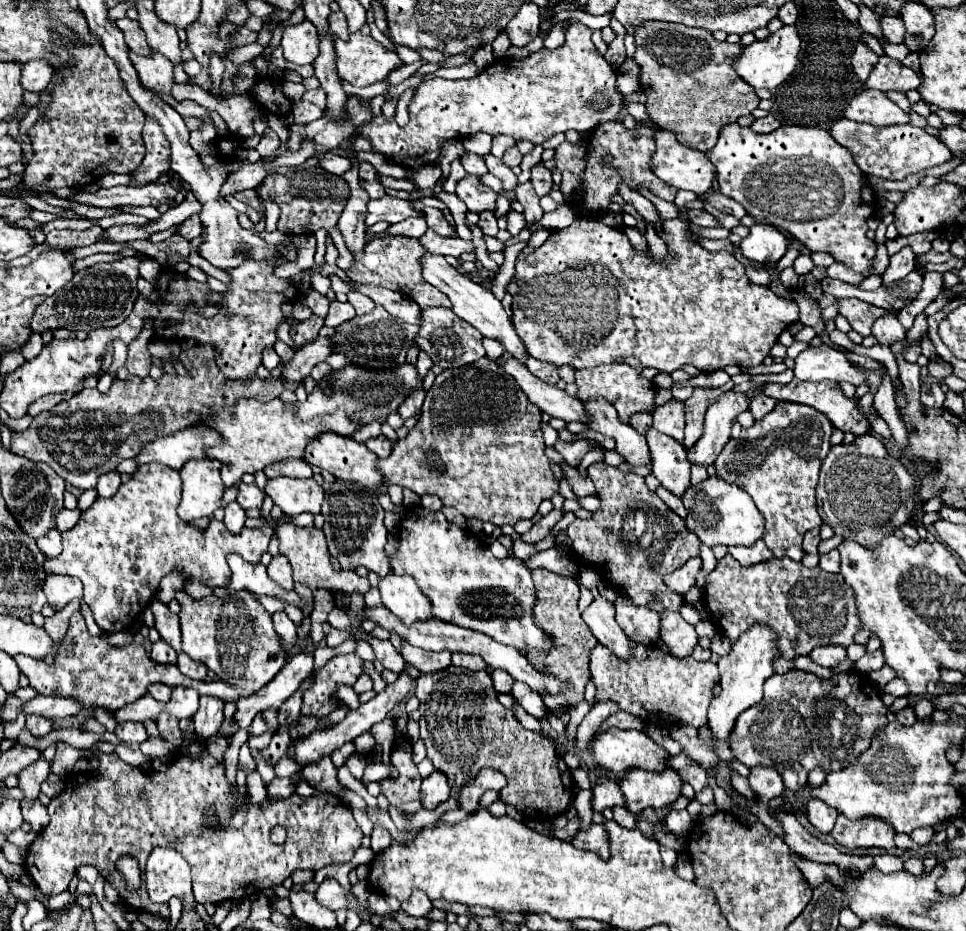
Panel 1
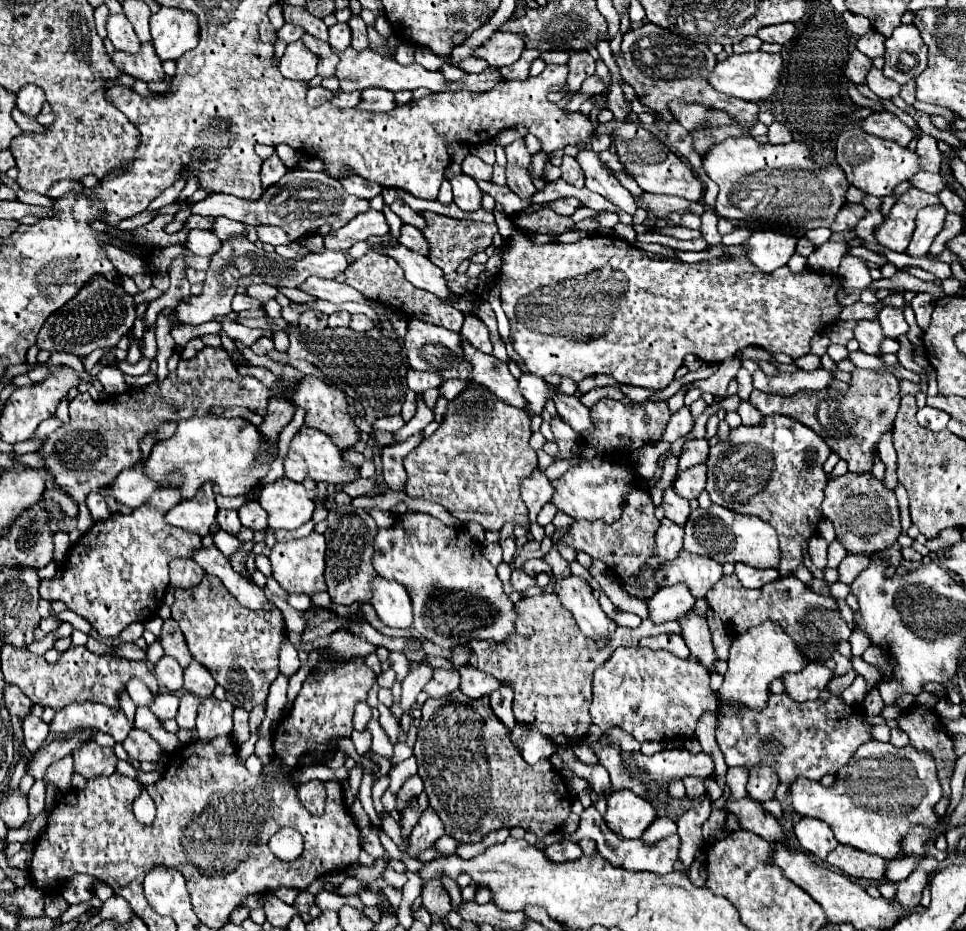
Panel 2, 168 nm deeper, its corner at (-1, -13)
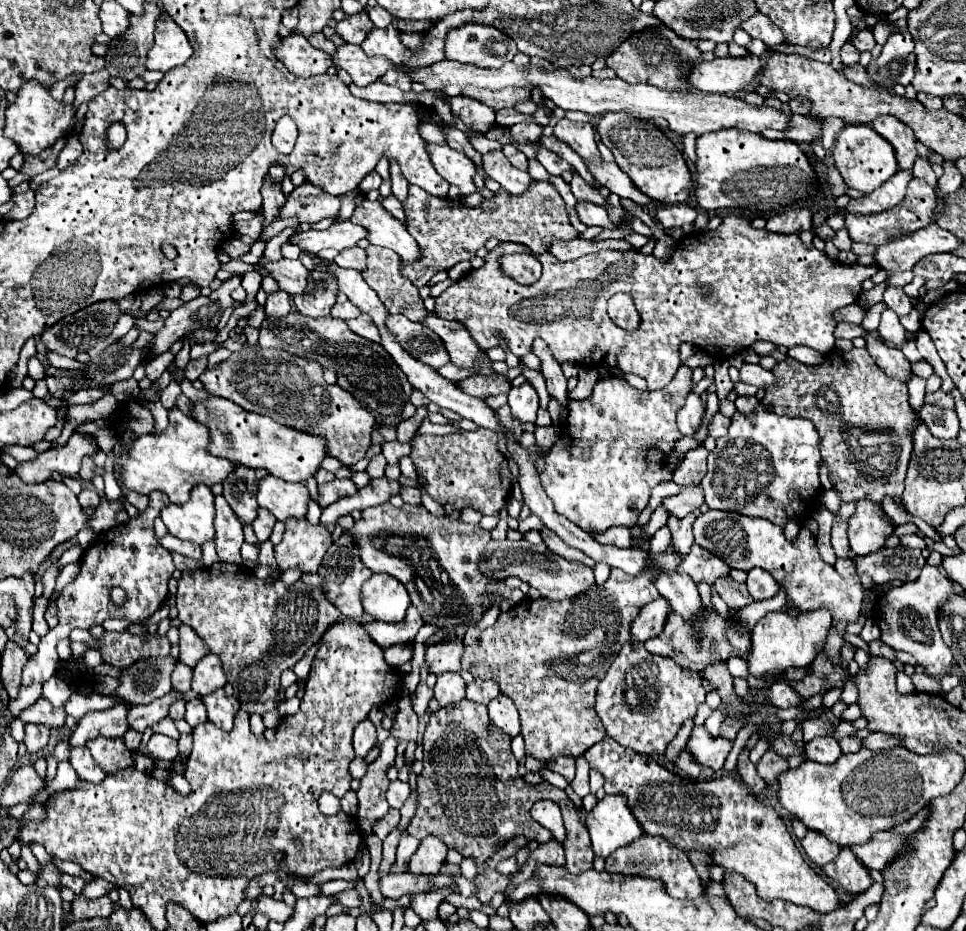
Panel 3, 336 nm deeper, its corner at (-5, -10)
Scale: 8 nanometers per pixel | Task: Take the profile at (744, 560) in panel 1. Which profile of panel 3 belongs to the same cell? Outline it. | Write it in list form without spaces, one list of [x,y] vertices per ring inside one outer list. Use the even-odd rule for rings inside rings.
[[[754,568],[748,572],[746,586],[748,586],[748,592],[754,600],[774,598],[780,590],[780,586],[774,584],[774,578],[768,572],[762,572],[762,568]]]

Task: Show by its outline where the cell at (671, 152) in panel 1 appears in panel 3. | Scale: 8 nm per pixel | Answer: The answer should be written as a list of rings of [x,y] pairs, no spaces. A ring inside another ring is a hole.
[[[614,112],[614,114],[604,114],[598,120],[596,130],[600,134],[600,140],[614,154],[614,160],[620,166],[620,170],[632,180],[632,184],[642,194],[650,196],[660,204],[680,204],[688,200],[692,190],[690,170],[680,150],[664,136],[660,128],[656,128],[648,120],[640,120],[624,112]]]

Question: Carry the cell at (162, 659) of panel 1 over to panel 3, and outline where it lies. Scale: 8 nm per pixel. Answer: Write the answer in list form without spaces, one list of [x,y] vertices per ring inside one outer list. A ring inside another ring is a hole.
[[[178,662],[174,672],[172,672],[172,690],[188,694],[192,690],[190,684],[192,684],[192,668],[182,664],[182,662]]]

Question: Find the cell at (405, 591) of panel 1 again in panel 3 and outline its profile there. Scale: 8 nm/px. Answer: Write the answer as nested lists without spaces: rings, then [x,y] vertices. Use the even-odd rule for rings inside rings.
[[[372,574],[362,588],[362,606],[374,620],[402,622],[410,606],[410,598],[406,588],[402,588],[394,576]]]

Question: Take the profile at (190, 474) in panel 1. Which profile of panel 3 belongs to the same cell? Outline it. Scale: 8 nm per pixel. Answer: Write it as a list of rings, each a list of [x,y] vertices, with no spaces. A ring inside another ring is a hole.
[[[194,486],[188,502],[168,504],[160,518],[172,536],[204,544],[214,538],[214,496],[208,486]]]

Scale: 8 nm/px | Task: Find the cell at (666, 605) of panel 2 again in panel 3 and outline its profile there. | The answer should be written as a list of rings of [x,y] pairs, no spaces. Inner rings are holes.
[[[658,598],[650,604],[646,604],[640,614],[634,618],[634,624],[630,626],[630,636],[636,642],[646,642],[650,638],[656,638],[666,622],[666,616],[670,612],[670,604],[666,604],[666,600]]]

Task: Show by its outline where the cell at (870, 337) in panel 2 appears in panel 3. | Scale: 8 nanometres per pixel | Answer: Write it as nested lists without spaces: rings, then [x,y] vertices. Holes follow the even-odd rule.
[[[868,332],[866,334],[866,340],[868,340],[868,354],[874,358],[874,362],[886,372],[886,376],[890,378],[896,378],[900,382],[908,382],[910,380],[910,362],[908,358],[894,346],[888,346],[878,332]]]

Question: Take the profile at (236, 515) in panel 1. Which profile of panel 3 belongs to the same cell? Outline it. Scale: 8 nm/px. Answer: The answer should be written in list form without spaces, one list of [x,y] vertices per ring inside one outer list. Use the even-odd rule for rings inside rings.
[[[214,496],[214,508],[216,508],[216,516],[214,516],[214,528],[216,528],[216,551],[222,562],[230,562],[230,564],[242,564],[242,556],[240,556],[240,546],[244,542],[244,534],[242,534],[242,524],[238,524],[238,518],[234,516],[232,508],[226,504],[224,496]]]

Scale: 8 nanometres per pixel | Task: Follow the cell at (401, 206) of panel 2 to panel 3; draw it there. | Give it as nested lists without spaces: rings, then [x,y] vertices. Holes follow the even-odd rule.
[[[390,160],[390,178],[392,178],[392,194],[402,202],[408,196],[408,182],[402,176],[396,160]]]

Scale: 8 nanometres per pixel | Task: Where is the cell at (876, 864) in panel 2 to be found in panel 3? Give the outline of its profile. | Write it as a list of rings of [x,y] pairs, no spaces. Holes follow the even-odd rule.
[[[842,848],[838,858],[822,868],[824,876],[836,880],[840,888],[844,888],[846,894],[858,896],[866,892],[872,886],[872,878],[868,876],[868,870],[854,860],[854,854],[848,848]]]

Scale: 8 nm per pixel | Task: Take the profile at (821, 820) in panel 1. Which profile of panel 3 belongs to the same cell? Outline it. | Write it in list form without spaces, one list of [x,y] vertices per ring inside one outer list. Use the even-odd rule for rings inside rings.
[[[808,832],[800,844],[802,844],[806,856],[818,866],[824,866],[824,864],[836,860],[836,856],[840,852],[840,846],[830,844],[830,840],[826,840],[826,836],[818,836],[818,832]]]

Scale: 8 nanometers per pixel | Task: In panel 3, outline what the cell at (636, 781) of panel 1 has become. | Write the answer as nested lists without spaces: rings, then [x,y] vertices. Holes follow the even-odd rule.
[[[604,796],[598,800],[586,818],[586,826],[592,840],[592,850],[602,858],[644,834],[638,820],[630,814],[630,808],[626,808],[624,796]]]

